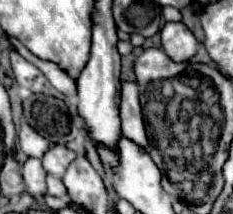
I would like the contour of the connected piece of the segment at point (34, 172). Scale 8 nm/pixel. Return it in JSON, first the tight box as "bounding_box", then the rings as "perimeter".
{"bounding_box":[22,157,46,197],"perimeter":[[[30,157],[22,165],[22,177],[24,177],[24,183],[26,183],[26,191],[32,197],[38,197],[38,195],[44,195],[46,193],[46,173],[42,169],[40,159]]]}

